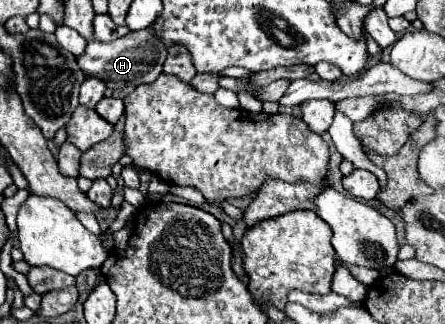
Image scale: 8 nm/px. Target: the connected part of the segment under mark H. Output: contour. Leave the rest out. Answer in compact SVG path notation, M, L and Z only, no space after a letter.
M150 29L138 31L138 33L128 33L126 37L112 41L112 43L102 43L102 41L90 41L86 45L86 51L76 57L78 67L86 77L96 77L106 83L110 89L118 87L138 87L142 83L152 83L156 77L162 73L162 65L166 59L166 45L158 41Z

